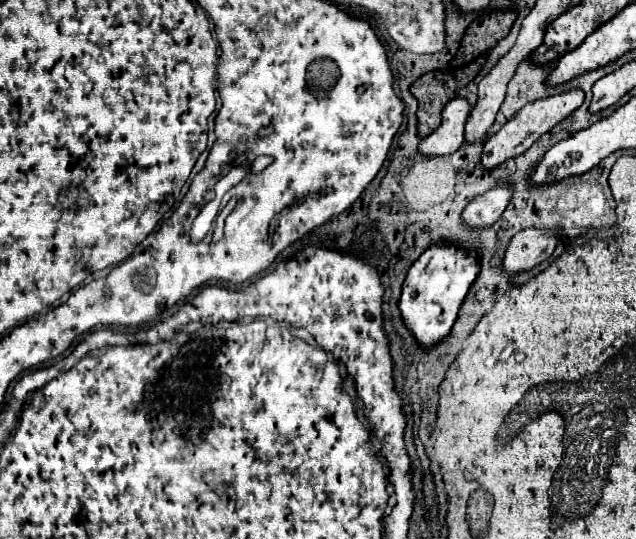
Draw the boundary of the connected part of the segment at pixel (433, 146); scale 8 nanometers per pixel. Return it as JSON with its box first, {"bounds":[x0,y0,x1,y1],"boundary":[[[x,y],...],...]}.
{"bounds":[418,96,470,156],"boundary":[[[458,96],[444,108],[442,124],[426,138],[422,138],[418,146],[418,154],[422,156],[444,156],[454,154],[464,144],[464,122],[470,114],[470,104],[466,98]]]}

